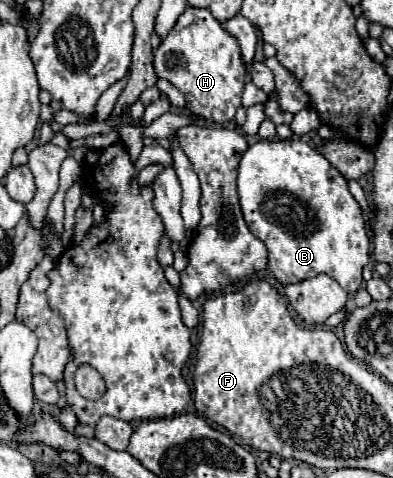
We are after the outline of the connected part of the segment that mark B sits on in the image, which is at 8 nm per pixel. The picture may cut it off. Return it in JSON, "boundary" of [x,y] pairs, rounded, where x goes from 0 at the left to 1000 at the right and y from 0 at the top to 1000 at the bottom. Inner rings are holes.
{"boundary":[[[758,287],[656,295],[636,303],[606,349],[606,412],[621,462],[631,479],[677,513],[682,563],[718,596],[830,571],[855,584],[885,613],[906,613],[926,588],[921,559],[936,550],[941,504],[931,467],[921,458],[916,429],[885,400],[880,374],[814,316],[763,295]]]}

